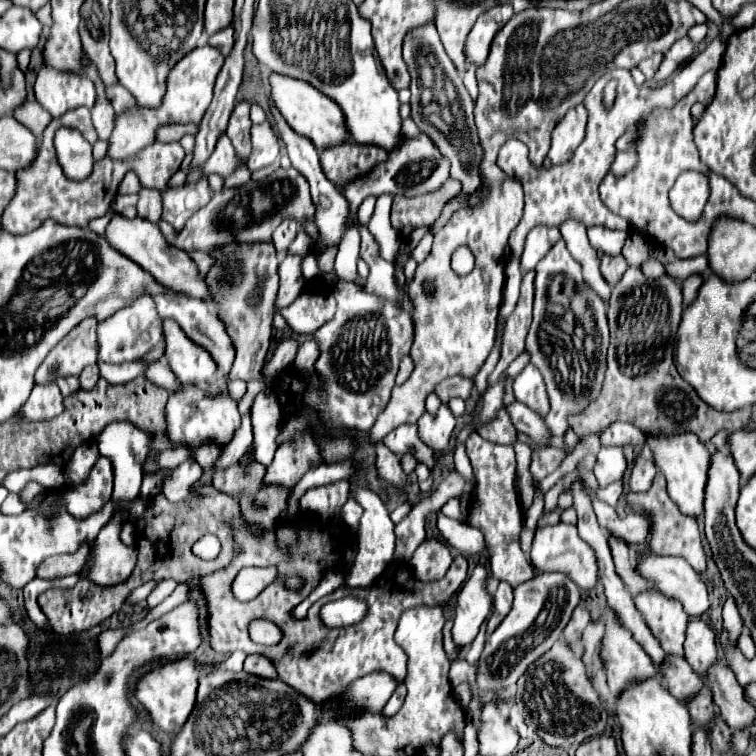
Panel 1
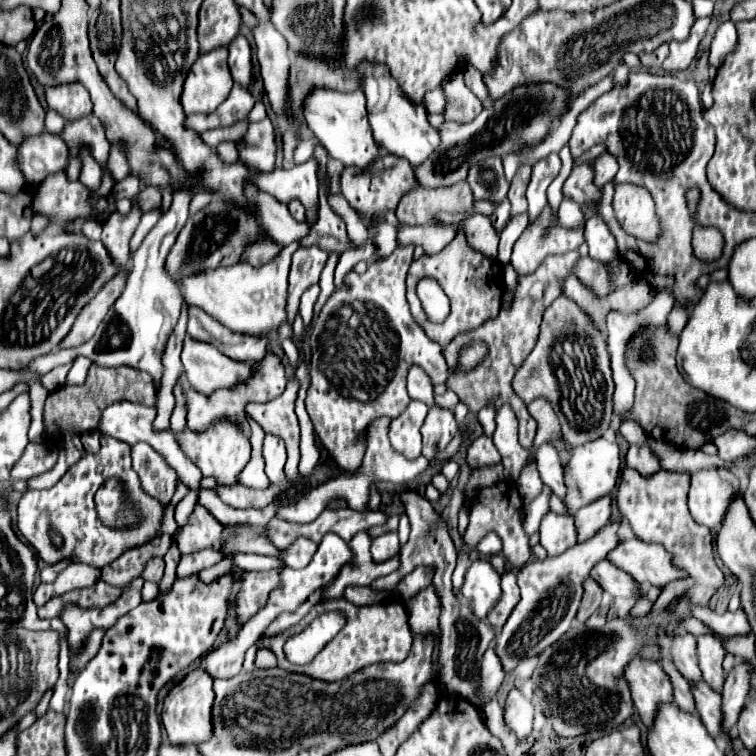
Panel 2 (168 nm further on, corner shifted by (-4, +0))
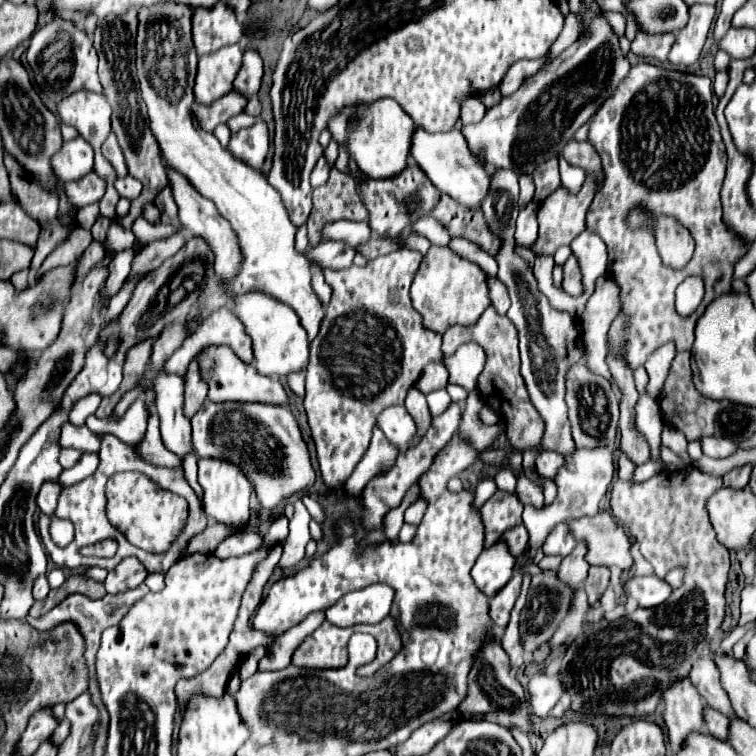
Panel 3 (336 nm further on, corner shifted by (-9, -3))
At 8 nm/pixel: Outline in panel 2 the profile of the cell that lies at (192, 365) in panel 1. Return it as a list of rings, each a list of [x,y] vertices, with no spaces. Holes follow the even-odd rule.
[[[186,335],[182,349],[182,365],[188,383],[204,395],[220,387],[232,387],[250,375],[250,363],[238,363],[220,353],[214,345],[196,341]]]

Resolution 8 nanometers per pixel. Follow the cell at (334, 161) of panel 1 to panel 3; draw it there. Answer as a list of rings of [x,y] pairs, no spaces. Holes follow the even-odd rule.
[[[411,160],[409,166],[385,180],[367,180],[361,184],[361,196],[365,200],[365,206],[369,208],[369,226],[377,236],[389,236],[395,238],[399,232],[415,224],[419,218],[427,216],[439,200],[439,190],[431,184],[431,180],[425,176],[425,172]]]

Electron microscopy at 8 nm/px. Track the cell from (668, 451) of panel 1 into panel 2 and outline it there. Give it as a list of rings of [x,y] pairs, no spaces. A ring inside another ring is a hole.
[[[704,467],[690,475],[688,509],[696,523],[718,529],[732,497],[740,493],[740,483],[726,467]]]

